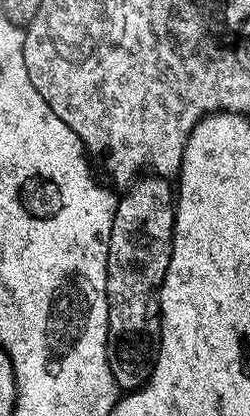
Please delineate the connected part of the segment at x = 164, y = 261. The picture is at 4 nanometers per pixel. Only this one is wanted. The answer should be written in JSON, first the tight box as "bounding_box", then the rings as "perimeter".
{"bounding_box":[107,172,175,392],"perimeter":[[[152,172],[146,173],[144,176],[138,177],[136,180],[128,183],[129,190],[123,193],[117,199],[117,207],[113,213],[113,223],[111,224],[111,236],[109,237],[109,259],[107,260],[107,308],[109,309],[109,323],[107,324],[107,360],[111,372],[115,376],[118,387],[122,391],[132,392],[139,389],[149,381],[149,374],[153,371],[155,361],[155,351],[157,343],[161,340],[161,285],[165,279],[165,273],[169,267],[171,260],[171,252],[173,251],[173,212],[175,209],[175,190],[171,185],[170,179],[160,177]]]}

